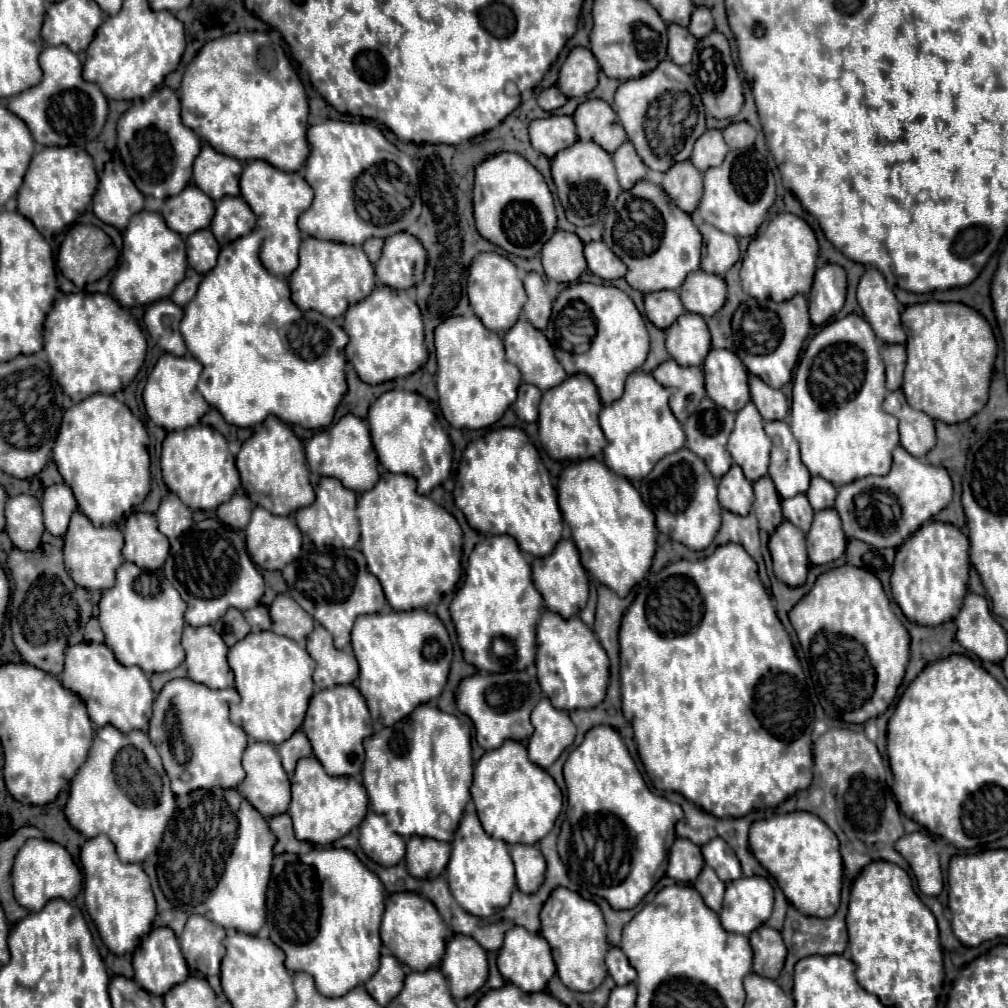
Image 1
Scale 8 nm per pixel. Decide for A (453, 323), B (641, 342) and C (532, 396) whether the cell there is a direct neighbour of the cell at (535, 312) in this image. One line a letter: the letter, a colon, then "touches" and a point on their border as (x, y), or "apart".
A: apart
B: touches (552, 308)
C: apart

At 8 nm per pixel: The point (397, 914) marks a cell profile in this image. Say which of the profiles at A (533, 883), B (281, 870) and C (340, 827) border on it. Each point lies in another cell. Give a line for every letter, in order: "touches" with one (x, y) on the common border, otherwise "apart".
A: apart
B: touches (380, 923)
C: apart

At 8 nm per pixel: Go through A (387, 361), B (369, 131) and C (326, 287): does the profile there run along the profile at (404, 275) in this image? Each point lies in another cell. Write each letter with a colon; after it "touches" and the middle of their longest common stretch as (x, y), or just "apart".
A: touches (389, 286)
B: touches (396, 232)
C: touches (375, 273)

